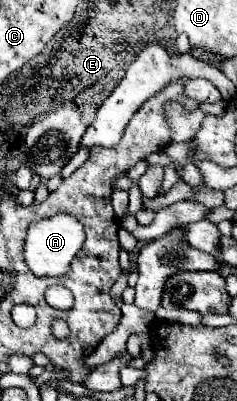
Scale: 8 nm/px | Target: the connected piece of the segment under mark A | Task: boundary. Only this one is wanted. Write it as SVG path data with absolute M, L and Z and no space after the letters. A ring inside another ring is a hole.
M56 214L38 222L32 222L26 230L26 244L24 244L24 260L28 264L28 268L32 270L34 276L38 278L60 278L70 270L70 262L74 260L74 256L80 252L80 248L84 246L86 234L84 234L84 226L80 220L76 220L76 216L72 214Z

